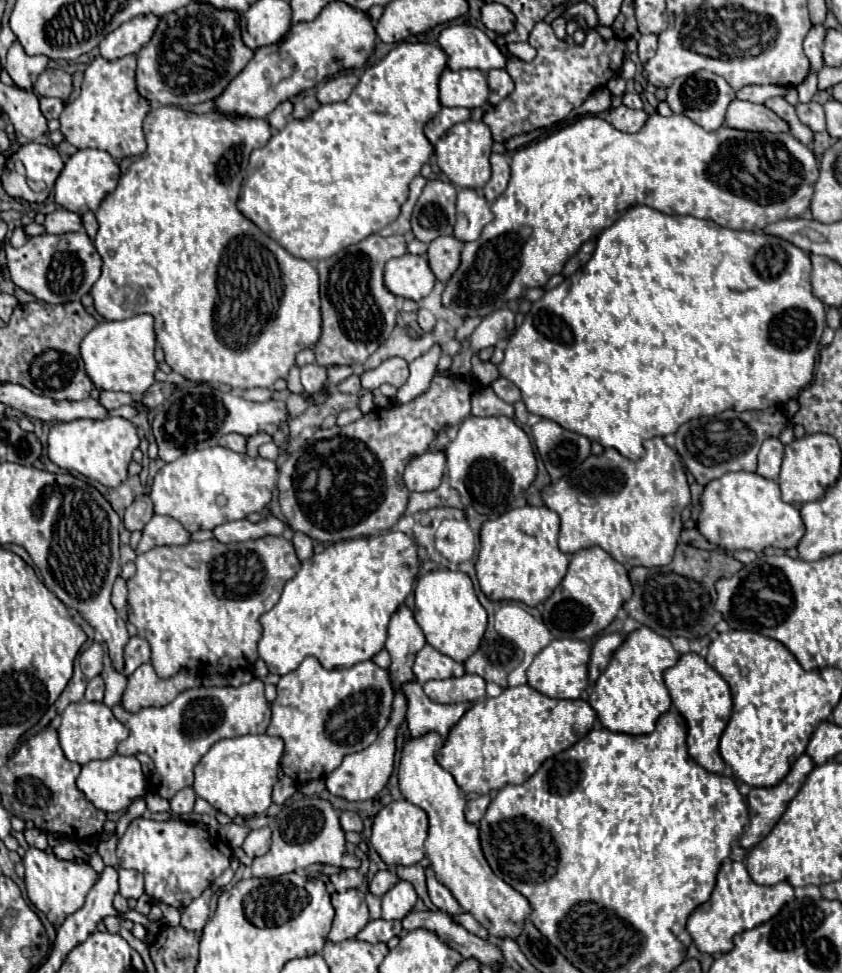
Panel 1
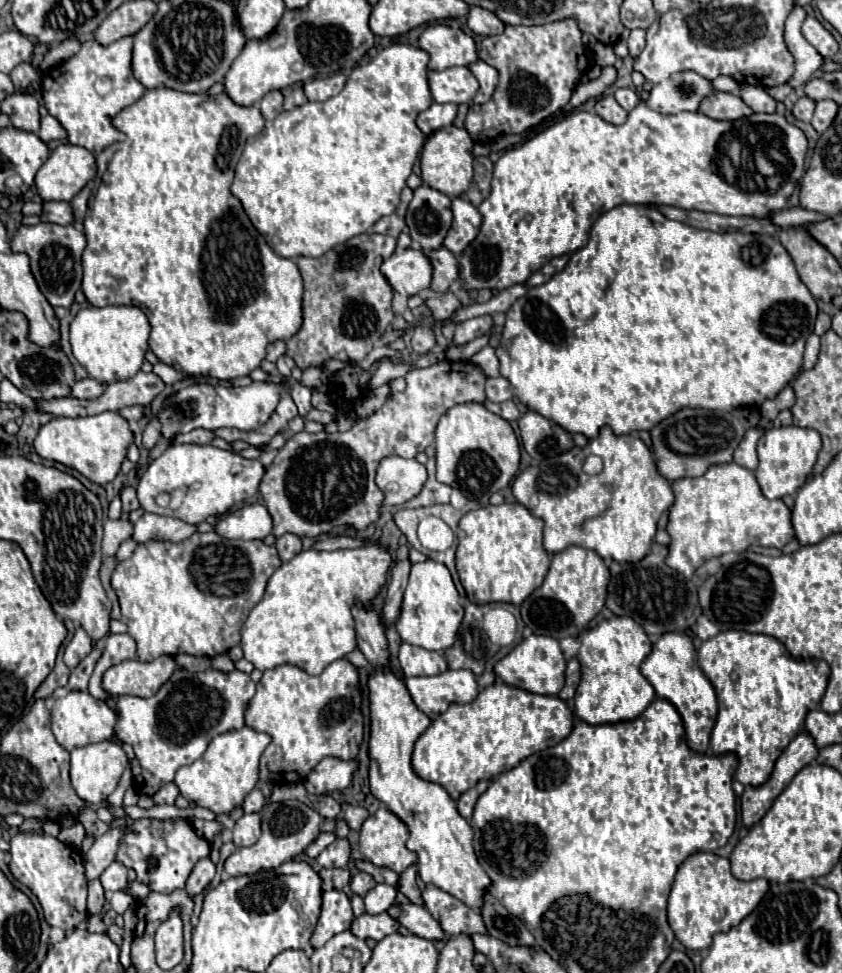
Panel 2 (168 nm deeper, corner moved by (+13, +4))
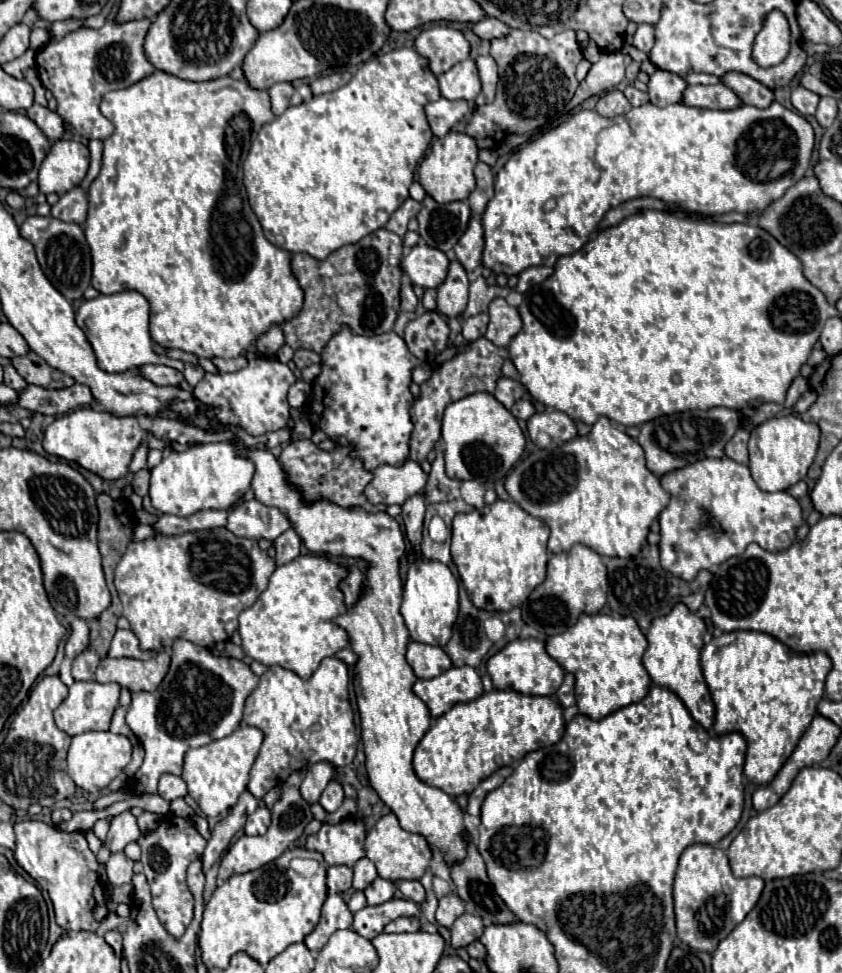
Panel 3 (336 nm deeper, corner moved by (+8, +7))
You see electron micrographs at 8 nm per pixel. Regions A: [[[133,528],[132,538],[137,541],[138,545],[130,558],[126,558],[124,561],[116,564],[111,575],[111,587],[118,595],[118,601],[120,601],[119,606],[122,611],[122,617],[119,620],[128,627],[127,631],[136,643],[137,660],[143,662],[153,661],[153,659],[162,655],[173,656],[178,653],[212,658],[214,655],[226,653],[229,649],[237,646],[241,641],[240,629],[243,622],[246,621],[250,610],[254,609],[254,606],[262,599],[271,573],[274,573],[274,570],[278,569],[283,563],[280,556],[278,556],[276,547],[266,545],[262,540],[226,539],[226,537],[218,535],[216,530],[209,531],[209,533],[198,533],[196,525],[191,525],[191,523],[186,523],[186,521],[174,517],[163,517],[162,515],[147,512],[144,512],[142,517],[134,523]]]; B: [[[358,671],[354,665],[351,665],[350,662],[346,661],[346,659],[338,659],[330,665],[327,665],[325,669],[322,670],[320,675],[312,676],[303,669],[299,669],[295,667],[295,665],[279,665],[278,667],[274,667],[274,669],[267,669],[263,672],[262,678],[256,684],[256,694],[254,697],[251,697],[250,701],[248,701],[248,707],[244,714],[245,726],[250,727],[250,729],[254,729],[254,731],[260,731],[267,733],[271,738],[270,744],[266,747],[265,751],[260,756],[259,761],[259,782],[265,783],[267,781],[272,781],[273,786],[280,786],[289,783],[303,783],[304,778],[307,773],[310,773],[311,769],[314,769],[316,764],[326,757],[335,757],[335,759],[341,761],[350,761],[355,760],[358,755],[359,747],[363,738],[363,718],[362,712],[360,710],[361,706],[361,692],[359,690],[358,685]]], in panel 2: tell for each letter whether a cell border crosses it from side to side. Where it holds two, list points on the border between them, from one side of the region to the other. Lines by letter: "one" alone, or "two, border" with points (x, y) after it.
A: two, border (197, 532), (193, 532), (178, 542), (151, 539), (138, 544)
B: one

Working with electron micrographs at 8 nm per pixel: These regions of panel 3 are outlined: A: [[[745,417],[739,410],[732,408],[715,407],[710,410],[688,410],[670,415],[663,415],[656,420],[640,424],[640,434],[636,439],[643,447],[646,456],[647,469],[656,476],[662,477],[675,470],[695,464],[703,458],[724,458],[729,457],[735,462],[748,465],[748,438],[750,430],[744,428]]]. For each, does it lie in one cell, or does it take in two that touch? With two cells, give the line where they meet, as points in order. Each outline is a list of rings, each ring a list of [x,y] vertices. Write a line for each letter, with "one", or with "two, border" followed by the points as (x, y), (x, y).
A: two, border (743, 426), (724, 445), (723, 452), (726, 456)

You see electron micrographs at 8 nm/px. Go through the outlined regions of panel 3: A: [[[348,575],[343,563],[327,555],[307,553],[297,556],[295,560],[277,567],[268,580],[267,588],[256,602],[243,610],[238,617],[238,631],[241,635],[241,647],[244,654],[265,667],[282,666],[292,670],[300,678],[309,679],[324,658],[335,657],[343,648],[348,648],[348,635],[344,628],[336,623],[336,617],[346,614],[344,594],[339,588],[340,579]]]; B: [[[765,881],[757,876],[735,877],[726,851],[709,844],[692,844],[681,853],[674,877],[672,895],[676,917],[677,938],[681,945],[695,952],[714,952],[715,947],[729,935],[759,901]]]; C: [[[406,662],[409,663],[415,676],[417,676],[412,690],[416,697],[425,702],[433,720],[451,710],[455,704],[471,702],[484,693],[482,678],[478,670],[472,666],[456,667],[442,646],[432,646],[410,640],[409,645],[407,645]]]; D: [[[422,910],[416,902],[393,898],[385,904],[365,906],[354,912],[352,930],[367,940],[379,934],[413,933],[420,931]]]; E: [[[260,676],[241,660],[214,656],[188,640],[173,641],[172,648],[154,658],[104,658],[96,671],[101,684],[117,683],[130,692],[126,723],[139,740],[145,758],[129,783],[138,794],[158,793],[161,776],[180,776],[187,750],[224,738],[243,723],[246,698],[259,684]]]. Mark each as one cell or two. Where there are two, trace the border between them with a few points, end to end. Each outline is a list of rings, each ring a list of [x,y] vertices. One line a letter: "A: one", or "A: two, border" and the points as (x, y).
A: one
B: one
C: two, border (453, 664), (433, 677), (417, 679)
D: two, border (420, 918), (413, 916), (397, 917), (382, 932)
E: two, border (168, 651), (170, 658), (169, 667), (158, 686), (153, 691), (134, 691), (130, 693)

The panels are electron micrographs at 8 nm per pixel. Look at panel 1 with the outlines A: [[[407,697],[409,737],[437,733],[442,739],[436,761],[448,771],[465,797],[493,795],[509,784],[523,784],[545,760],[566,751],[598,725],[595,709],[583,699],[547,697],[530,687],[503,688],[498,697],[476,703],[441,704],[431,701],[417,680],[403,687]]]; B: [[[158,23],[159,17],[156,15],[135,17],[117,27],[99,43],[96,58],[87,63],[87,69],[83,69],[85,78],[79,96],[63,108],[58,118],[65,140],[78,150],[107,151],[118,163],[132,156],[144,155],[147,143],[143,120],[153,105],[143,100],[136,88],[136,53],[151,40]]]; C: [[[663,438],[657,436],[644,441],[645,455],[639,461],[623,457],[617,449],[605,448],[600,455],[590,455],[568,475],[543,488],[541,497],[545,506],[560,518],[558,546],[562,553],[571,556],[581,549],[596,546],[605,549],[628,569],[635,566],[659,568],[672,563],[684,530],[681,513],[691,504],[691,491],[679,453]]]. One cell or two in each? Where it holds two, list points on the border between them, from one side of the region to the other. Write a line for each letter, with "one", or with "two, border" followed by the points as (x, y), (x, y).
A: two, border (474, 704), (450, 729), (443, 742)
B: two, border (135, 54), (126, 54), (114, 60), (106, 60), (97, 55)
C: one

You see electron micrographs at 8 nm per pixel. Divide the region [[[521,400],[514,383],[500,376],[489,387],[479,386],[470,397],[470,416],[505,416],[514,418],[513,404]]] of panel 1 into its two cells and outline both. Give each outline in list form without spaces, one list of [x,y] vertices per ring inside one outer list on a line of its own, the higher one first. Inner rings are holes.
[[[500,376],[499,379],[495,379],[491,385],[495,395],[499,397],[505,403],[515,404],[516,401],[521,400],[521,392],[514,383]]]
[[[479,386],[470,397],[470,416],[514,418],[514,407],[499,399],[491,387]]]

